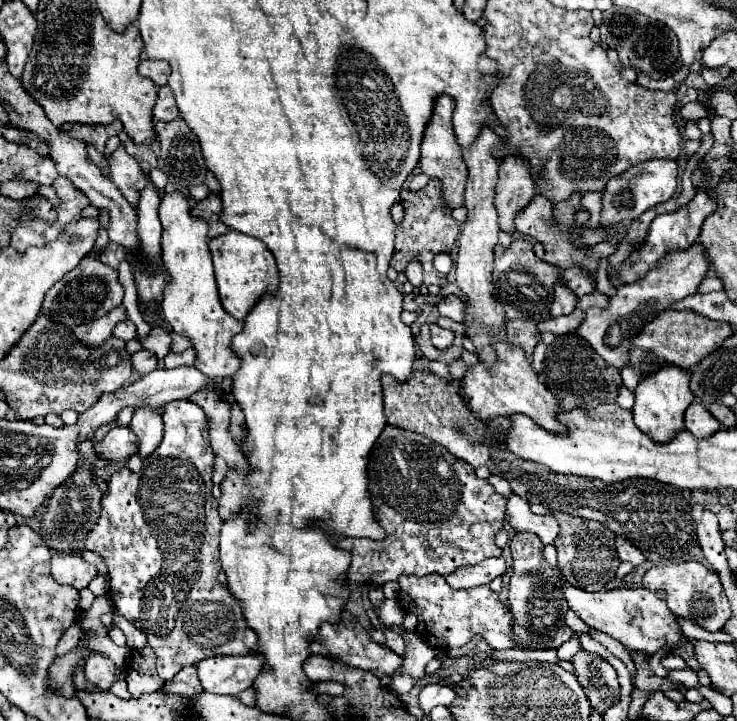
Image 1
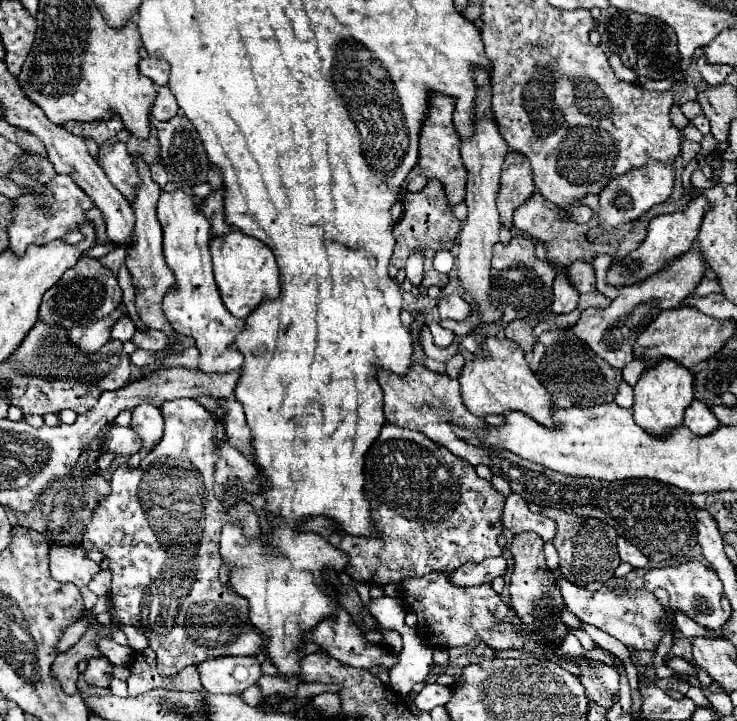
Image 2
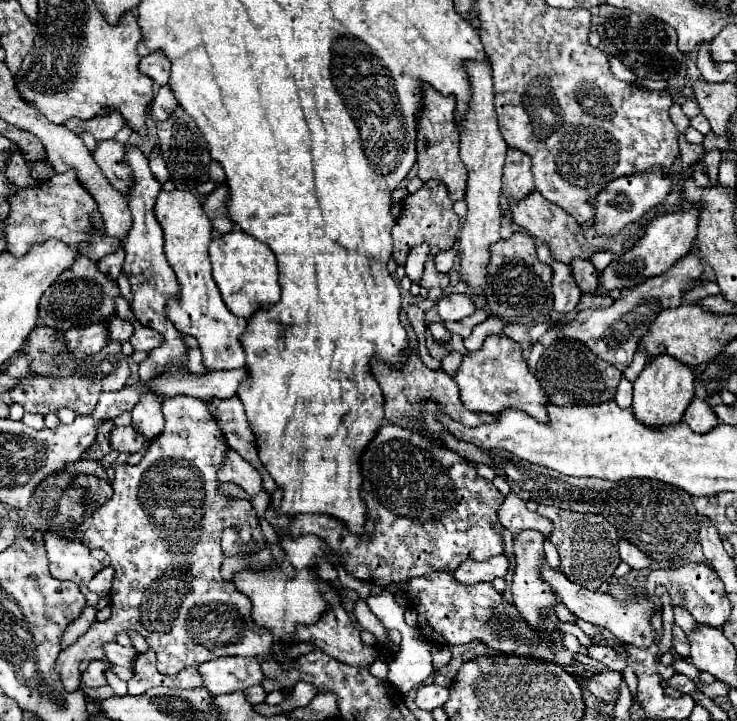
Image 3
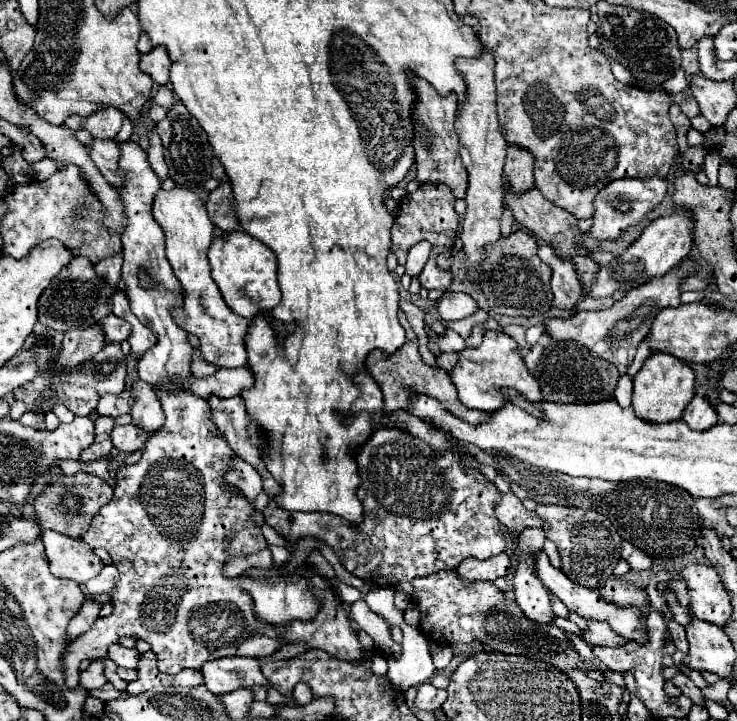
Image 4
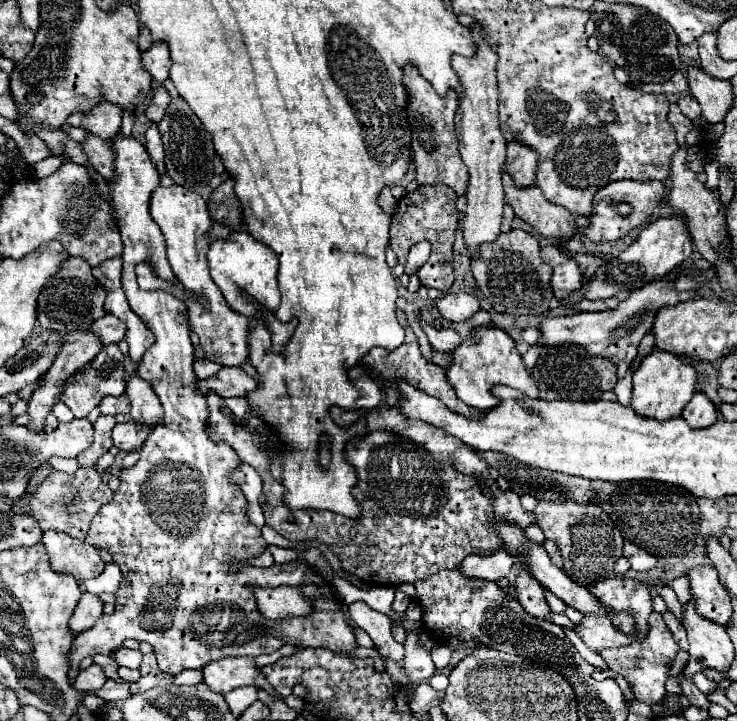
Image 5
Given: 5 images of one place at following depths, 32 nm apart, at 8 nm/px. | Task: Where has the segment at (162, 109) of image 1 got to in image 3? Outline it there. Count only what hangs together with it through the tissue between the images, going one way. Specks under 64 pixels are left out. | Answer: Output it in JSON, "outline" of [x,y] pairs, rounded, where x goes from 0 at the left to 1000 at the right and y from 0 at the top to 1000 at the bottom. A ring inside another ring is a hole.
{"outline":[[[217,119],[214,122],[214,130],[209,133],[206,144],[204,144],[204,164],[206,166],[225,166],[236,150],[242,147],[233,125],[228,119]]]}

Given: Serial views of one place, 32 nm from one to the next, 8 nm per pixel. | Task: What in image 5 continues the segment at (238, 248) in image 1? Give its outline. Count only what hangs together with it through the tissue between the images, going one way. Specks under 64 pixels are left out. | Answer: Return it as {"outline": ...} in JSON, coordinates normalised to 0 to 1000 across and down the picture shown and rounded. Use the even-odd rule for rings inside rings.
{"outline":[[[323,319],[323,322],[315,322],[315,327],[309,327],[307,333],[288,336],[285,350],[282,350],[282,369],[285,369],[288,388],[296,394],[296,399],[301,402],[301,408],[309,416],[315,430],[320,430],[331,438],[339,438],[345,430],[323,408],[323,402],[336,405],[355,427],[364,427],[366,433],[372,433],[380,424],[380,405],[377,405],[377,391],[374,391],[377,358],[361,338],[355,338],[353,333],[339,327],[339,322]]]}

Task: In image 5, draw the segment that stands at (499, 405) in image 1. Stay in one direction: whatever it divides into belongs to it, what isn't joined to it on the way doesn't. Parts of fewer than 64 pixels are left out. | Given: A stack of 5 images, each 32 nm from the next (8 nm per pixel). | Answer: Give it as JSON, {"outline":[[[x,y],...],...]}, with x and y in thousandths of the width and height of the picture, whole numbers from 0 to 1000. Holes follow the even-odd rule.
{"outline":[[[668,452],[640,455],[638,463],[627,469],[627,477],[616,483],[613,494],[616,494],[613,502],[605,508],[605,527],[616,538],[619,549],[640,566],[662,569],[670,566],[670,560],[676,560],[676,555],[665,546],[665,538],[670,533],[687,533],[711,544],[716,552],[730,552],[727,533],[719,527],[719,519],[714,516],[711,502],[700,488],[697,472],[681,455]],[[643,466],[649,466],[649,474],[643,472]]]}

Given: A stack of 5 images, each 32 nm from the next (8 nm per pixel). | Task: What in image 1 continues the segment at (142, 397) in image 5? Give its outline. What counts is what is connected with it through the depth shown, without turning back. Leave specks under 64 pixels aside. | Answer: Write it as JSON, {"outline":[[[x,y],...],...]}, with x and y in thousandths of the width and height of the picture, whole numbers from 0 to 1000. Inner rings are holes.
{"outline":[[[193,560],[182,571],[176,594],[190,610],[187,630],[195,635],[195,632],[206,630],[212,624],[212,619],[217,616],[220,599],[223,599],[223,585],[220,585],[220,577],[212,571],[212,566]]]}

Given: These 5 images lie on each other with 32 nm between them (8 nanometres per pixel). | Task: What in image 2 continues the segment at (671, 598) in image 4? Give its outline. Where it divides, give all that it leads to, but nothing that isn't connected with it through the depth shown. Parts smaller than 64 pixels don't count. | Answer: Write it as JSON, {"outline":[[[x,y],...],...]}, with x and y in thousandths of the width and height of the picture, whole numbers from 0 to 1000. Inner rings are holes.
{"outline":[[[915,849],[915,865],[923,871],[923,877],[925,877],[931,885],[942,885],[942,882],[953,882],[953,879],[955,879],[953,868],[944,865],[939,857],[934,857],[931,852]]]}

